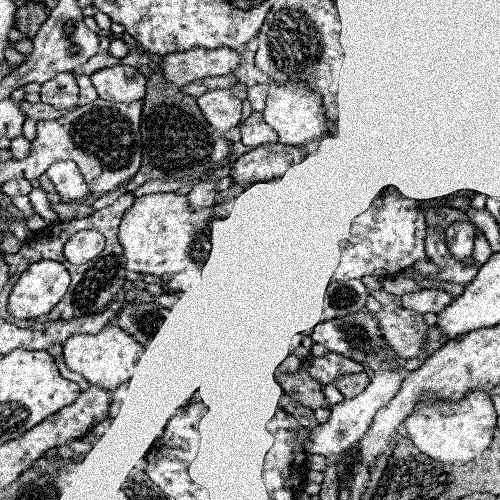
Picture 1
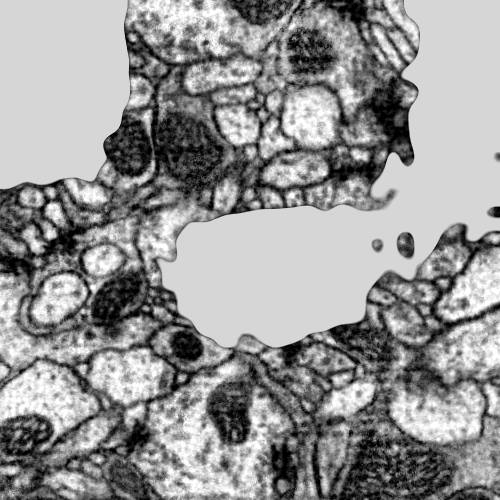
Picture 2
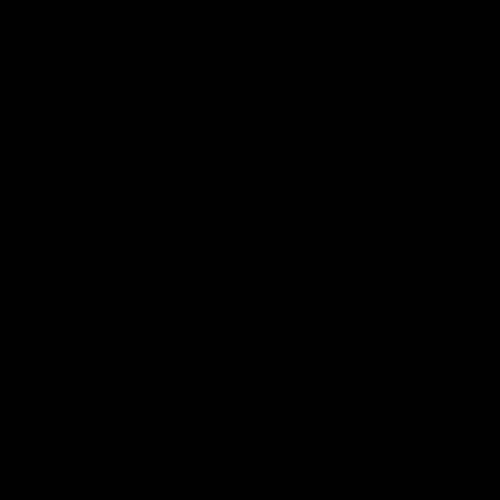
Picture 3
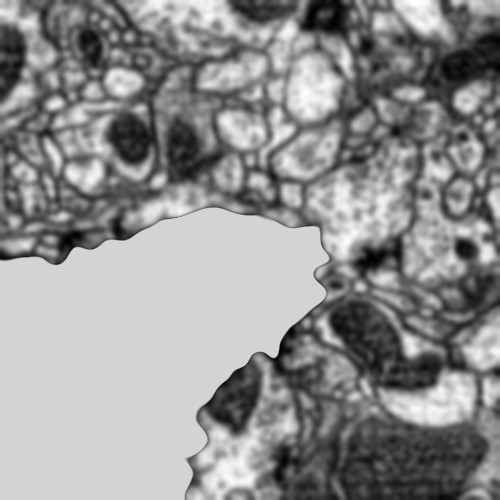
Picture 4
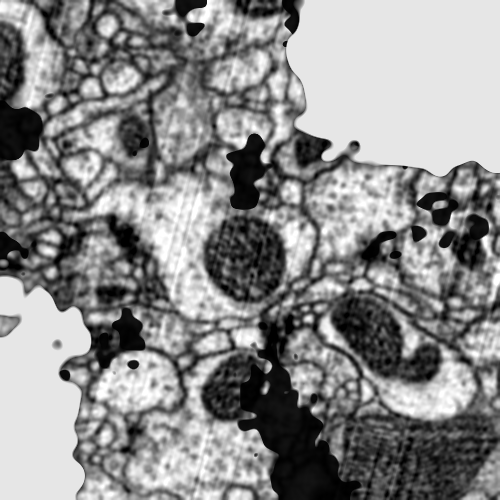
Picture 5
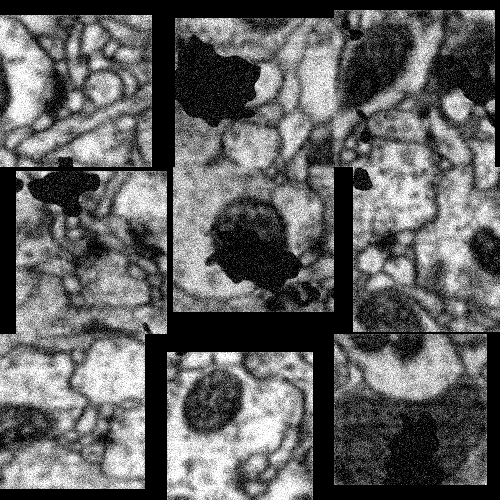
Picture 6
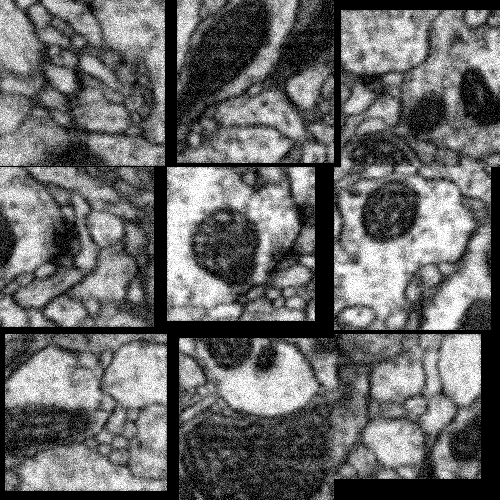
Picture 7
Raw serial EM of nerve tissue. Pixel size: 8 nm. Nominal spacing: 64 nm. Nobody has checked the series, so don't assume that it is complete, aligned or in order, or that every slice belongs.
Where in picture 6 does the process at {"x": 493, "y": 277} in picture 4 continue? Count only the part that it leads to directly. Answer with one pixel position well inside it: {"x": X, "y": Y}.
{"x": 474, "y": 229}

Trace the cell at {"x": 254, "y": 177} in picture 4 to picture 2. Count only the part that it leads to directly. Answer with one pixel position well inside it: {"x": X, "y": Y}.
{"x": 273, "y": 201}

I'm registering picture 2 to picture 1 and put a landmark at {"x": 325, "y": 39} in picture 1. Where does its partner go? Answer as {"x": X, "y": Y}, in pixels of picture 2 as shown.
{"x": 342, "y": 52}

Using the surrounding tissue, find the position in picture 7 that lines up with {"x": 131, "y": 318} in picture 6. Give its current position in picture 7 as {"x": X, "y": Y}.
{"x": 113, "y": 146}

